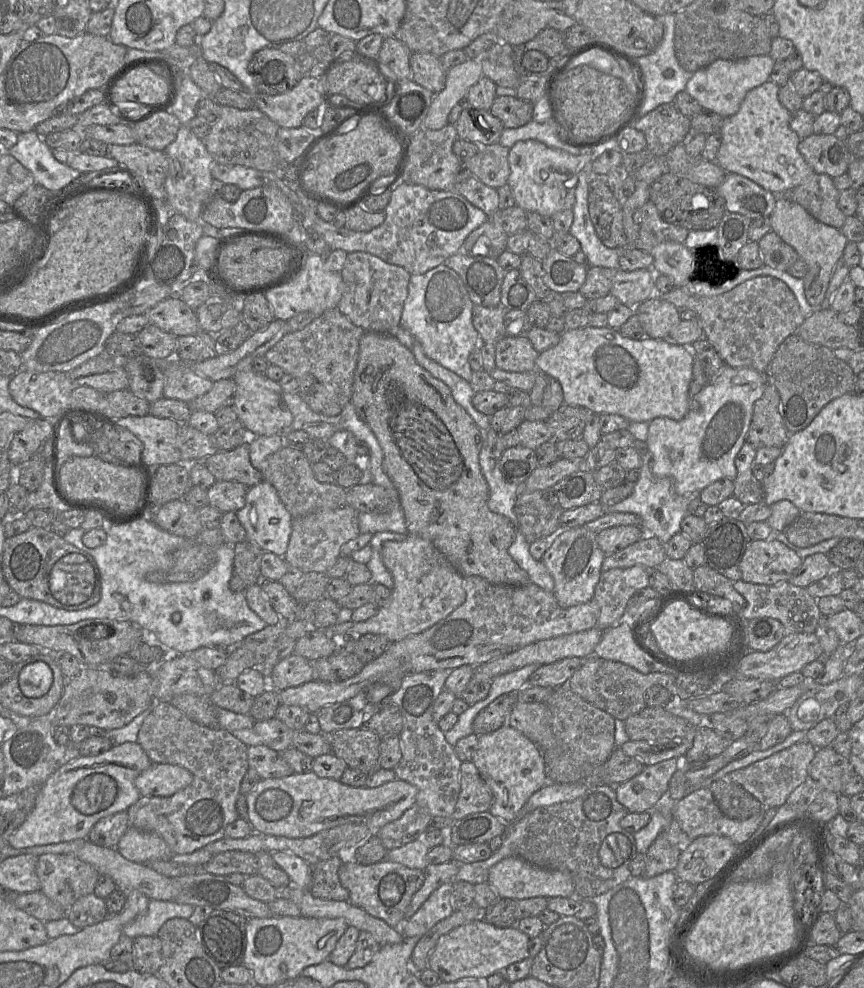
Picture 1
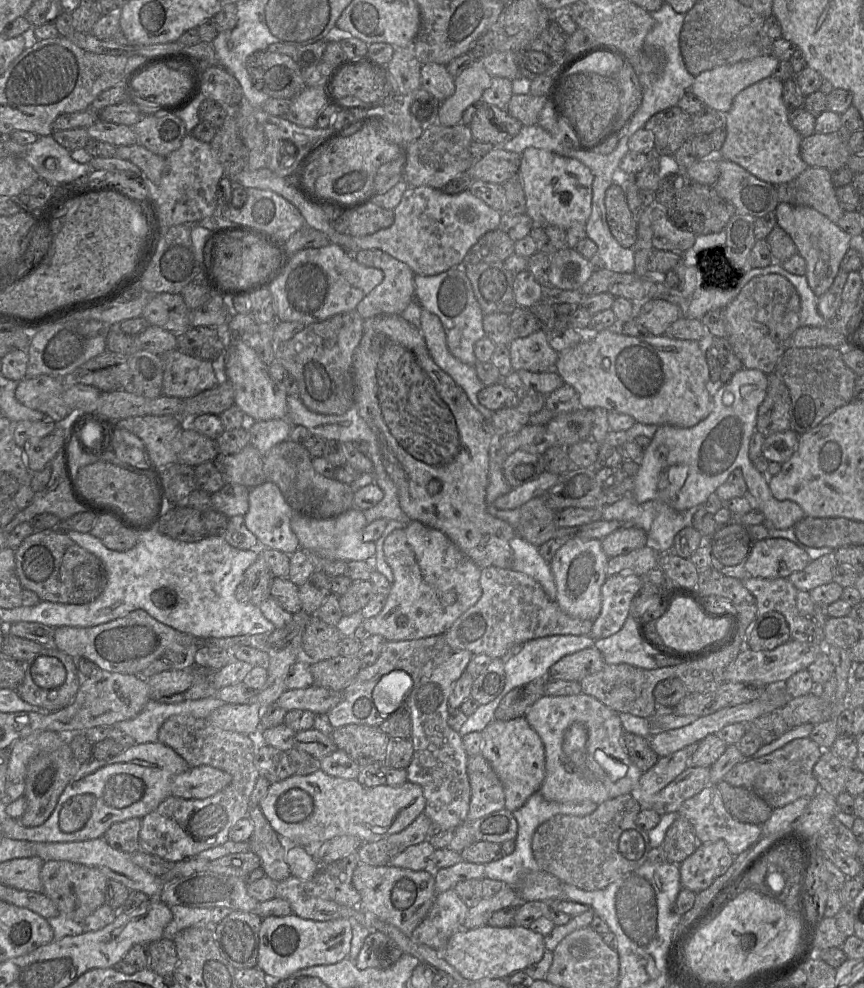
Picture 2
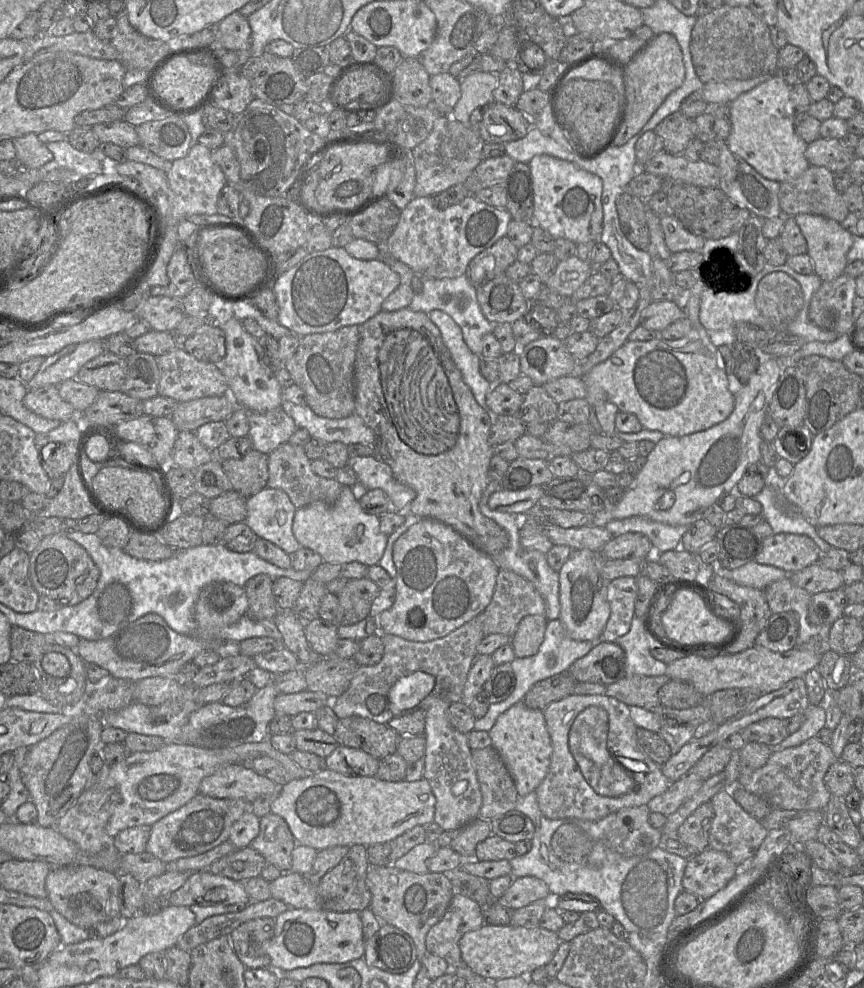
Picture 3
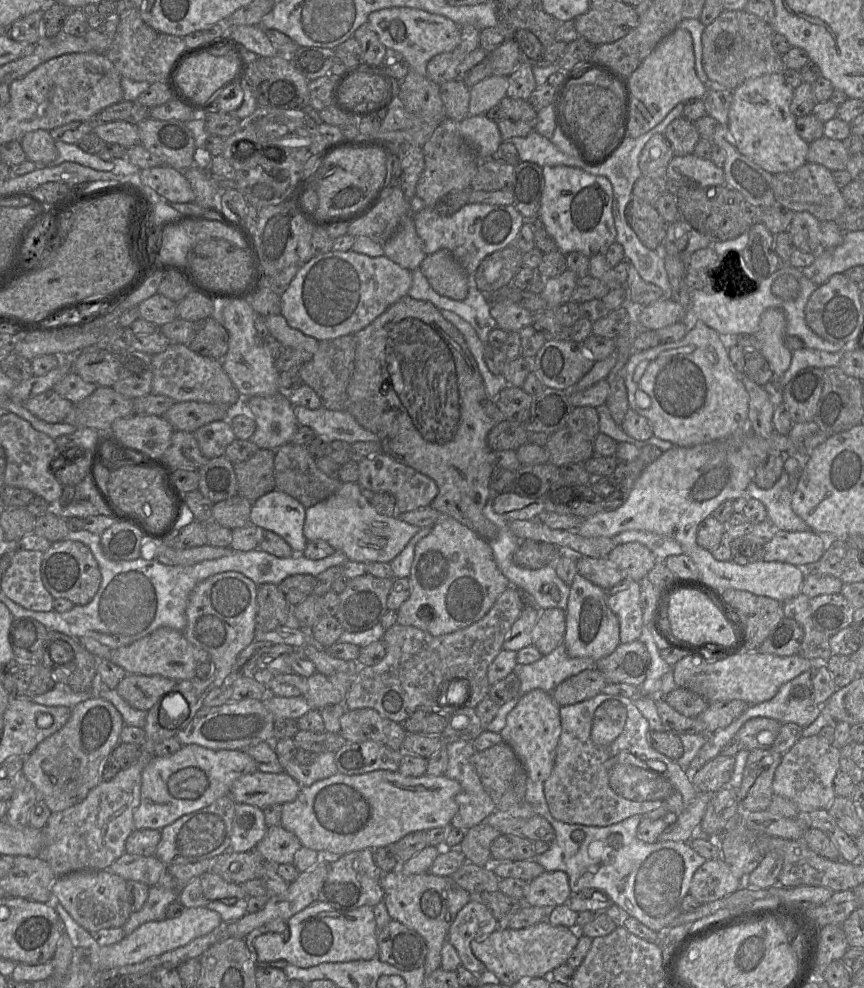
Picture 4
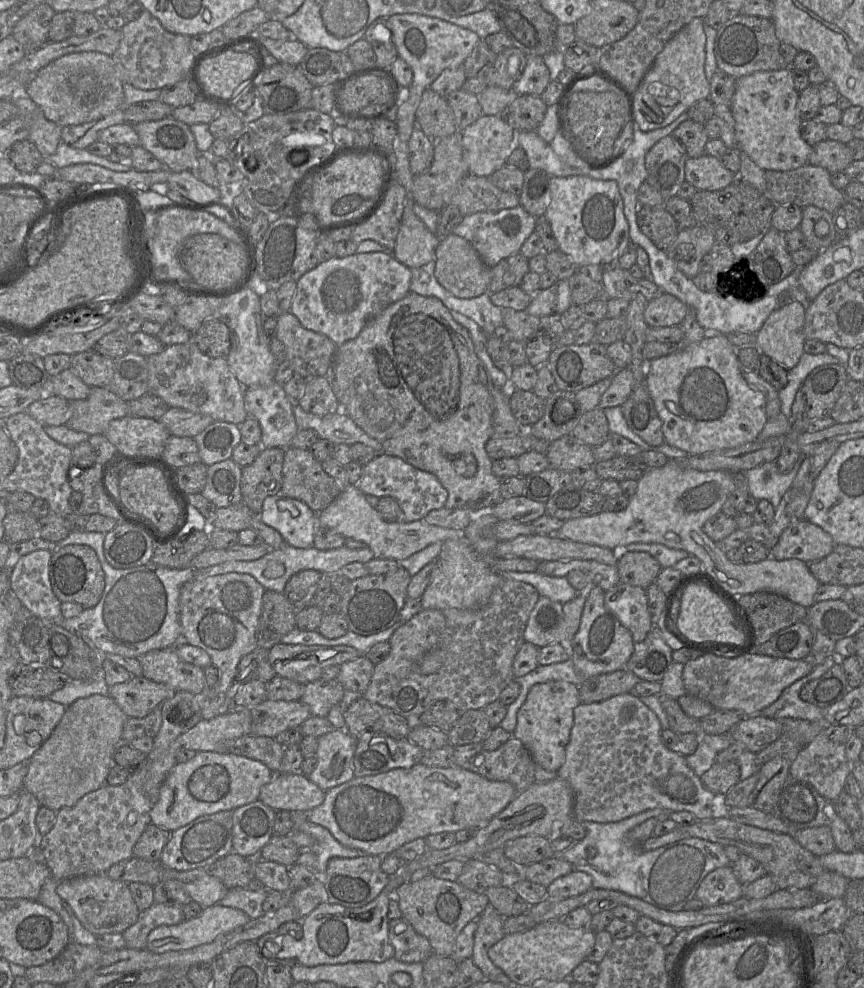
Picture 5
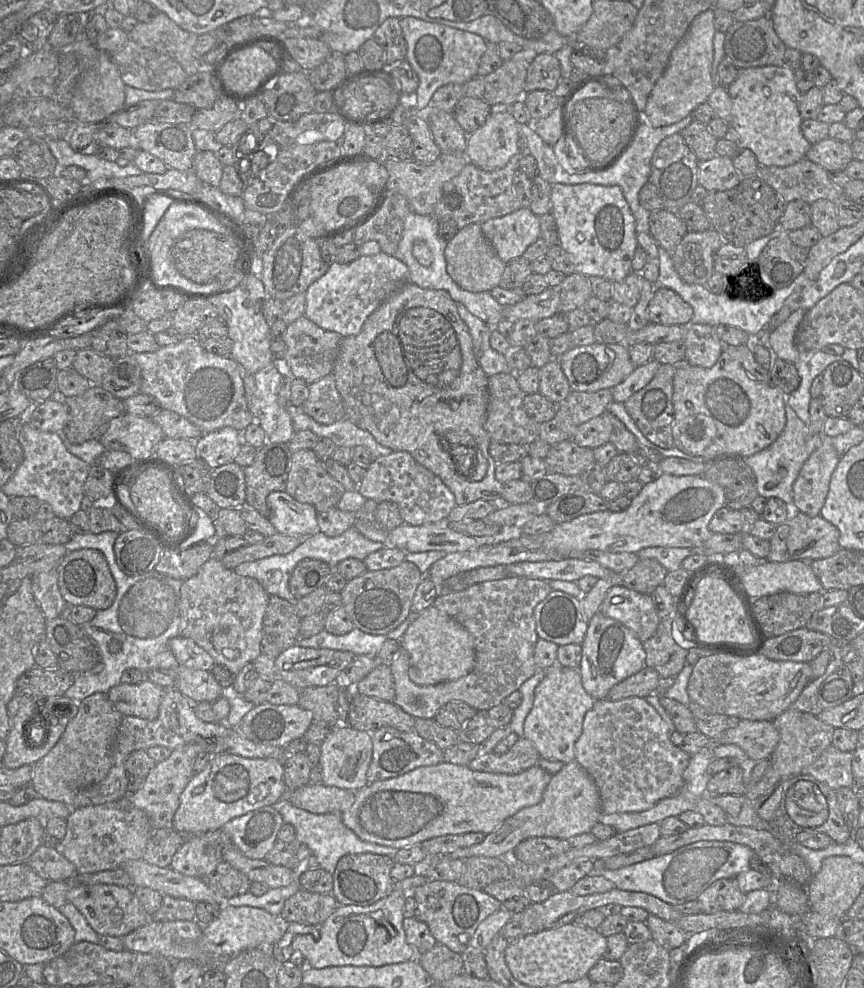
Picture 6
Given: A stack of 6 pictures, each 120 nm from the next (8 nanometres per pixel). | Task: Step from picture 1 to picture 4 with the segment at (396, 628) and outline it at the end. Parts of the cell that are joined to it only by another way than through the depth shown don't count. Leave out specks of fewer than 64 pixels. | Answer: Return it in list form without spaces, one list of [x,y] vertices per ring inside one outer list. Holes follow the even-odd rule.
[[[450,516],[440,519],[432,526],[430,533],[417,543],[408,581],[410,595],[397,610],[397,624],[413,626],[433,636],[449,634],[478,622],[511,586],[499,570],[489,542]]]

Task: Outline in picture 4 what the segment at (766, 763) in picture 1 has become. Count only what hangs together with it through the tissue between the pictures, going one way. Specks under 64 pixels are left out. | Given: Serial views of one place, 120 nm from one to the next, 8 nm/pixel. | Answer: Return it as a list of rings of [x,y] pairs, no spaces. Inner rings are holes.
[[[818,735],[801,737],[781,757],[781,762],[775,771],[772,783],[774,795],[791,801],[799,812],[828,810],[836,797],[833,782],[840,771],[839,758],[840,749],[827,743]]]

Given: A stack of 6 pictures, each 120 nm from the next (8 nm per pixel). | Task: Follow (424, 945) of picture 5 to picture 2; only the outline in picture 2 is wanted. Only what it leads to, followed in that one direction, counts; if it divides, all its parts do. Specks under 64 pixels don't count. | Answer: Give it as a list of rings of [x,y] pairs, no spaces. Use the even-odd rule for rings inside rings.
[[[371,932],[366,937],[354,962],[358,969],[388,969],[403,954],[402,950],[387,935],[382,932]]]

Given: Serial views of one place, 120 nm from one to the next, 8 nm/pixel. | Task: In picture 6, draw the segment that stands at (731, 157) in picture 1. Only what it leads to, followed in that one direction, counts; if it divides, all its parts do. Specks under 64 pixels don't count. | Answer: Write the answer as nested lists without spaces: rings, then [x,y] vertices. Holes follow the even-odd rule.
[[[762,66],[739,69],[738,75],[728,87],[731,99],[731,122],[728,137],[738,149],[748,149],[756,157],[760,167],[785,167],[806,158],[811,143],[802,133],[802,118],[799,112],[801,92],[795,80],[795,71],[785,66]]]

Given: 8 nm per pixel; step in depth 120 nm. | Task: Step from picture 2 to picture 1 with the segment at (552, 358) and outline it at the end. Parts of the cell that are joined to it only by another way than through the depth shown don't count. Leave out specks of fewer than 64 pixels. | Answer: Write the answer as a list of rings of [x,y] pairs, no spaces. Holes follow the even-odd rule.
[[[505,335],[495,342],[496,367],[506,371],[535,372],[539,352],[526,336]]]

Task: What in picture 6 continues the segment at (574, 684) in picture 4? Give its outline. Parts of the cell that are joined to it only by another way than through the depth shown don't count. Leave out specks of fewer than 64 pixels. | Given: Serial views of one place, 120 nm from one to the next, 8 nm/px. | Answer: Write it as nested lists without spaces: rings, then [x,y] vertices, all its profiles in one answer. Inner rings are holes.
[[[644,667],[636,674],[613,686],[606,699],[617,701],[628,697],[646,698],[655,693],[659,680],[660,675],[655,670]]]

